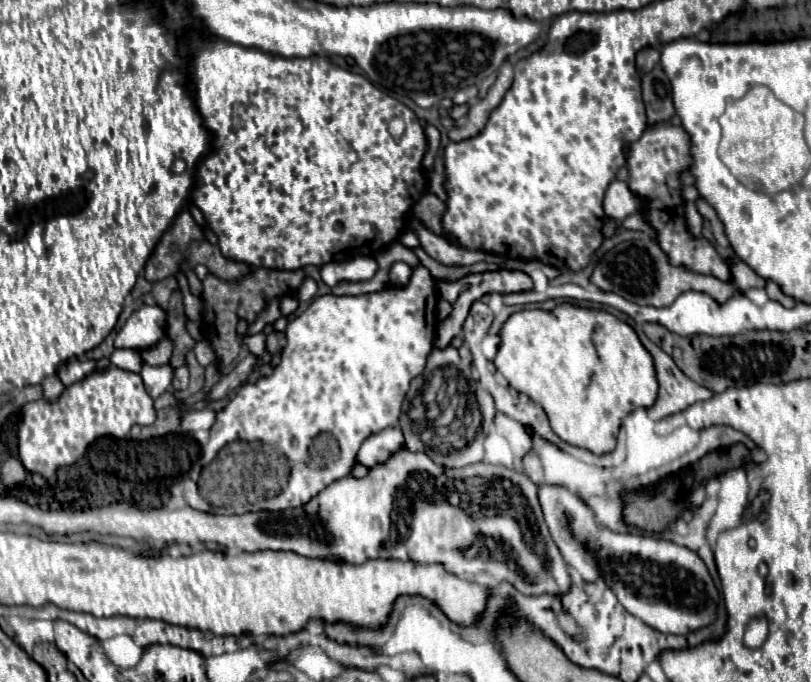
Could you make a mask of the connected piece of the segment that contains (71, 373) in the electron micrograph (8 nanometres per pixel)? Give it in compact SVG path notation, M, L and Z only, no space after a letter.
M70 360L68 364L64 364L58 372L60 380L64 386L70 386L82 378L86 378L88 374L92 374L96 370L94 360Z

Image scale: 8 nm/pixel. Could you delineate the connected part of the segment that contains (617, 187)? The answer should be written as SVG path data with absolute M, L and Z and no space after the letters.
M612 180L608 186L608 192L604 194L604 214L610 220L624 220L630 214L636 214L642 210L642 200L638 200L630 190L626 182Z

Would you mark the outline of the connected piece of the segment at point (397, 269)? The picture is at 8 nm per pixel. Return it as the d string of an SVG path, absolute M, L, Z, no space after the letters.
M400 261L394 263L394 275L389 275L390 281L398 286L405 286L408 284L412 274L412 268L406 263Z

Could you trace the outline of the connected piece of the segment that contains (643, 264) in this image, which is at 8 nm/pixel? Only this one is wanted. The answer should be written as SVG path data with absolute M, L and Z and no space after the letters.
M640 238L640 240L622 242L618 246L614 246L612 250L608 250L604 254L604 258L600 258L594 264L590 282L604 292L616 292L618 296L624 296L630 302L636 302L642 306L656 306L656 308L672 304L676 300L676 296L680 296L680 292L686 292L686 290L704 292L704 294L712 296L716 302L726 302L734 292L744 292L748 288L764 288L764 284L766 284L766 280L760 278L744 262L732 264L732 276L734 276L732 282L722 282L714 276L696 274L682 266L670 266L664 252L652 238Z

